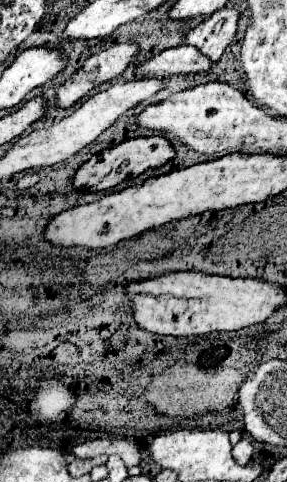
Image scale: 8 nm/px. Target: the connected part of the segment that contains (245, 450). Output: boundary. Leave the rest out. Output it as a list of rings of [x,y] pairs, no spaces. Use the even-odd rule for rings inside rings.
[[[241,438],[235,446],[233,446],[233,456],[237,458],[237,462],[241,464],[247,464],[251,460],[251,454],[253,454],[253,444],[245,438]]]

